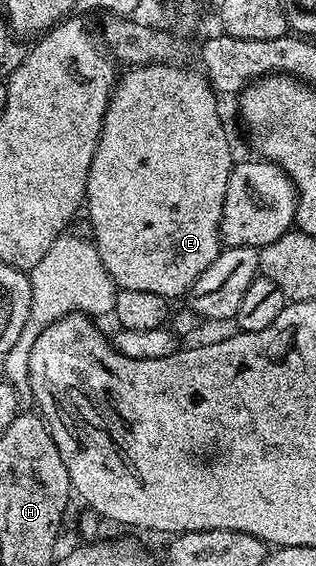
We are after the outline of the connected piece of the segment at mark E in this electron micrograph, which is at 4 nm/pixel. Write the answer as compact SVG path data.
M167 63L165 65L140 65L137 67L130 67L125 70L126 74L117 78L114 92L110 95L110 102L106 108L106 114L104 115L104 123L102 124L102 130L100 131L100 139L96 143L96 155L92 155L92 167L88 171L88 183L86 184L86 200L84 202L84 213L90 216L90 225L94 228L94 234L92 234L92 240L96 248L98 248L98 254L100 259L104 263L104 267L108 271L108 275L112 275L114 284L119 289L127 289L128 291L152 291L152 295L160 295L167 299L175 299L174 297L181 298L192 287L192 283L196 283L196 279L200 279L200 275L204 275L204 271L208 271L208 267L212 267L212 263L218 254L222 252L224 246L222 244L222 236L218 228L220 227L220 217L224 211L224 191L228 191L228 179L230 178L230 172L234 170L236 164L236 157L230 154L230 137L226 134L226 129L222 126L222 117L218 114L218 101L214 89L210 86L210 82L206 80L205 76L201 72L195 71L193 73L190 69L181 69L181 64Z

